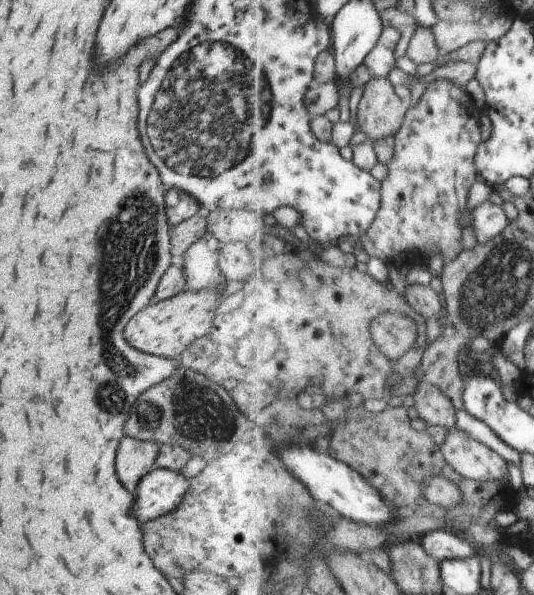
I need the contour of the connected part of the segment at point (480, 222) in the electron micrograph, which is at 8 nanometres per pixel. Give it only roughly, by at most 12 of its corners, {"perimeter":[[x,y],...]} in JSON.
{"perimeter":[[490,200],[473,211],[479,244],[505,233],[512,222]]}

